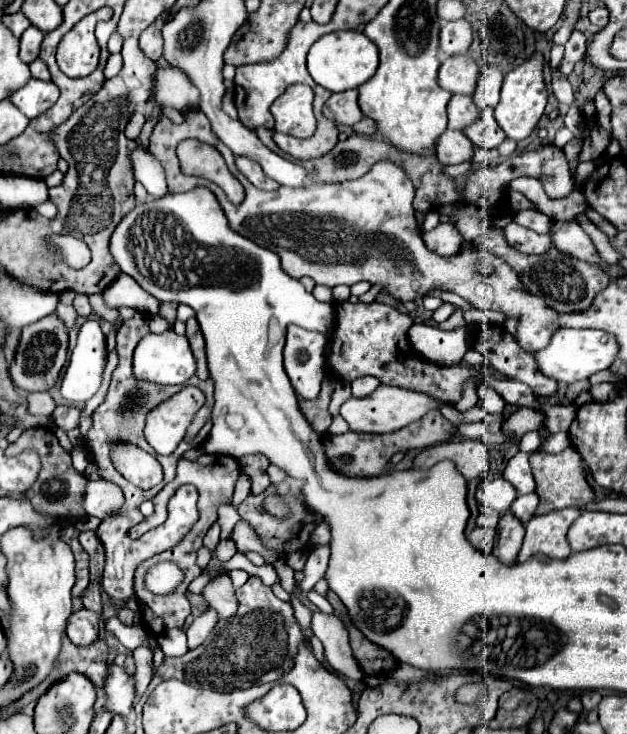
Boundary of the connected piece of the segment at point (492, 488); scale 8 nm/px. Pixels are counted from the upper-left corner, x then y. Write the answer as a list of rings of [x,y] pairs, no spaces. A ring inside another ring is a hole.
[[[493,479],[493,481],[487,481],[479,487],[477,491],[477,499],[479,503],[485,503],[489,505],[491,509],[497,509],[499,513],[507,511],[513,503],[513,499],[517,497],[517,491],[515,487],[505,481],[505,479]]]

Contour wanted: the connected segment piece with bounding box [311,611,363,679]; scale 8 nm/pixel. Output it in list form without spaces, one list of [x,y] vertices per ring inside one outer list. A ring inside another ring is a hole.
[[[321,611],[315,613],[311,629],[313,629],[315,637],[323,643],[325,659],[337,673],[341,673],[343,677],[349,677],[349,679],[363,677],[361,667],[355,663],[355,657],[351,655],[347,629],[335,615],[325,615]]]

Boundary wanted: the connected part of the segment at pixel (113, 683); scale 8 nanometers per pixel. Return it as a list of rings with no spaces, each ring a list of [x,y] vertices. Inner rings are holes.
[[[109,663],[107,665],[107,677],[103,685],[105,705],[103,709],[109,713],[119,713],[121,717],[127,717],[135,703],[135,677],[129,675],[123,667]]]

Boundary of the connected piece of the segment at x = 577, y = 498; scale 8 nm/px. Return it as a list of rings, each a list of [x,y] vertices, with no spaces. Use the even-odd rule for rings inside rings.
[[[567,447],[565,451],[557,455],[547,455],[547,453],[533,453],[531,455],[531,467],[533,467],[533,477],[537,481],[537,495],[541,499],[537,513],[549,513],[565,507],[583,507],[589,501],[593,501],[593,491],[587,485],[585,471],[583,471],[583,461],[579,459],[579,453],[573,447]]]

